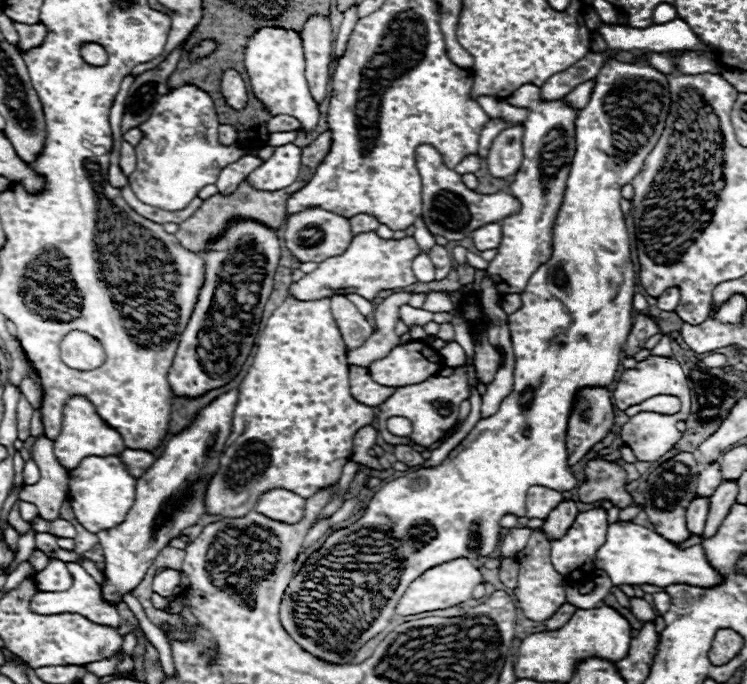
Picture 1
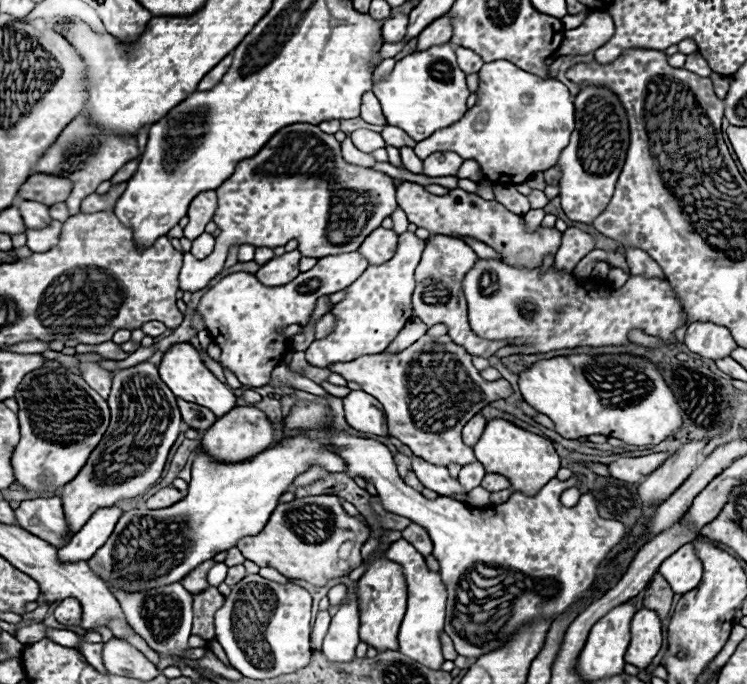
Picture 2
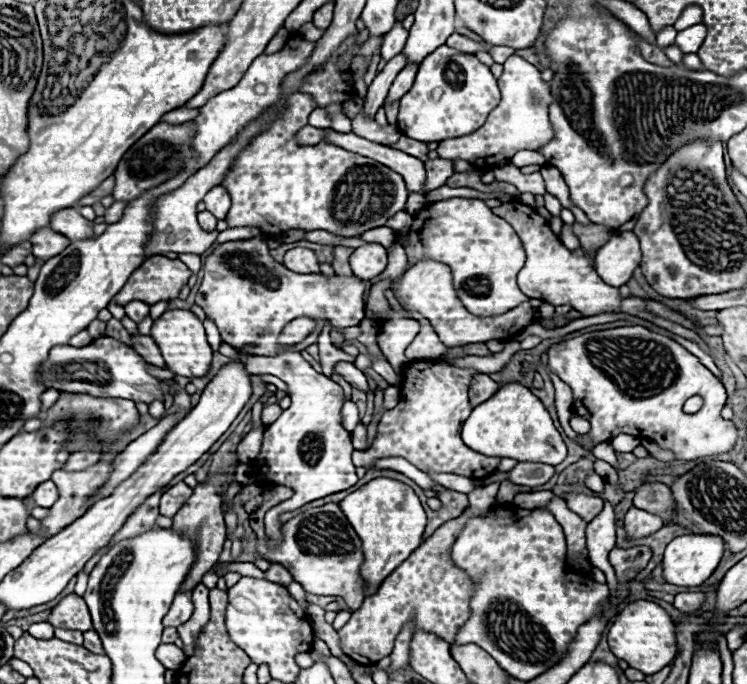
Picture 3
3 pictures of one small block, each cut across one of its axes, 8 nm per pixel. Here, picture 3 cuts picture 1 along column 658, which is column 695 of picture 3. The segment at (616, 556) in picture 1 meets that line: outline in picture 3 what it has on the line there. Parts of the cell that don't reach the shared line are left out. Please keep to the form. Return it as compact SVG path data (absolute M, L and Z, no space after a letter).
M686 534L674 538L664 552L662 578L674 586L700 586L716 570L724 554L718 536Z

